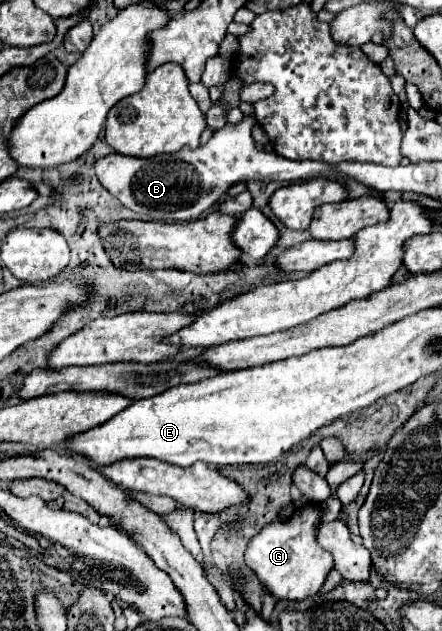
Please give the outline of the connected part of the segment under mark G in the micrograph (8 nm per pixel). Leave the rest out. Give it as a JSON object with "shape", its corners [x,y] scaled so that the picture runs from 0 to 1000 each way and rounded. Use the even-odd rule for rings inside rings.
{"shape":[[[688,797],[679,807],[661,813],[656,823],[620,826],[602,832],[561,861],[552,886],[624,949],[670,952],[719,940],[742,908],[756,902],[756,883],[729,867],[719,867],[719,857],[715,857],[729,813],[733,810],[724,797]]]}

